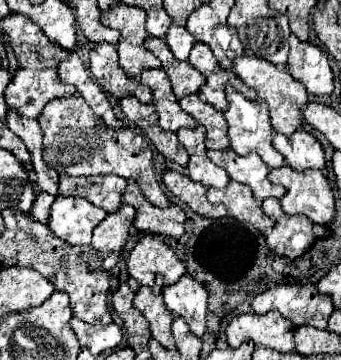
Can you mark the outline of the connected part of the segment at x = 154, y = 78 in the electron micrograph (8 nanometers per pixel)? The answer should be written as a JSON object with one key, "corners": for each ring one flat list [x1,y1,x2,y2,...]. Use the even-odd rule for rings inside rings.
{"corners":[[147,69,139,75,143,85,149,85,153,91,153,105,159,117,159,127,165,131,177,131,181,127,195,127,197,121,181,111,177,97,171,91,171,83,163,69]]}

